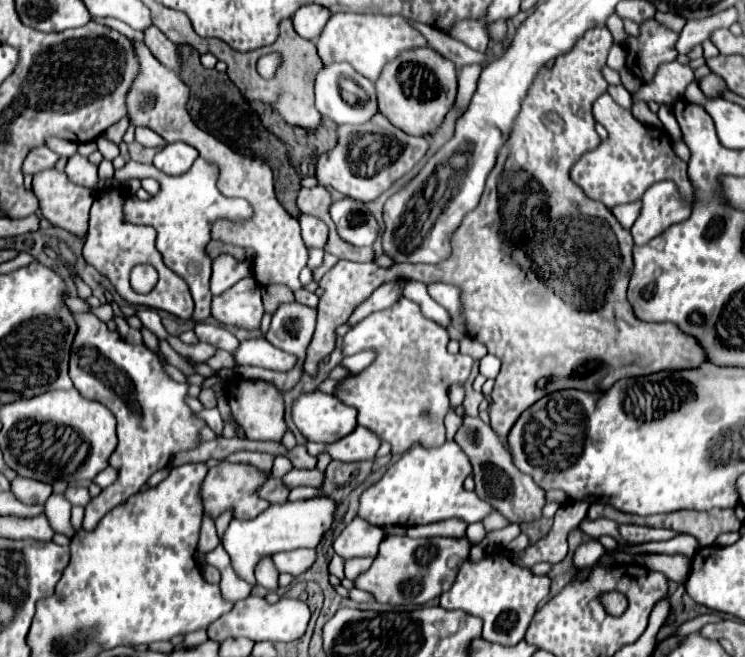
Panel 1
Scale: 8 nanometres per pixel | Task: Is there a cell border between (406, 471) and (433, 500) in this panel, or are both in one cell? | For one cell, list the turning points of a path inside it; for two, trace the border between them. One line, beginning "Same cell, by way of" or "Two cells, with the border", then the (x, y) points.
Same cell, by way of (433, 498)

